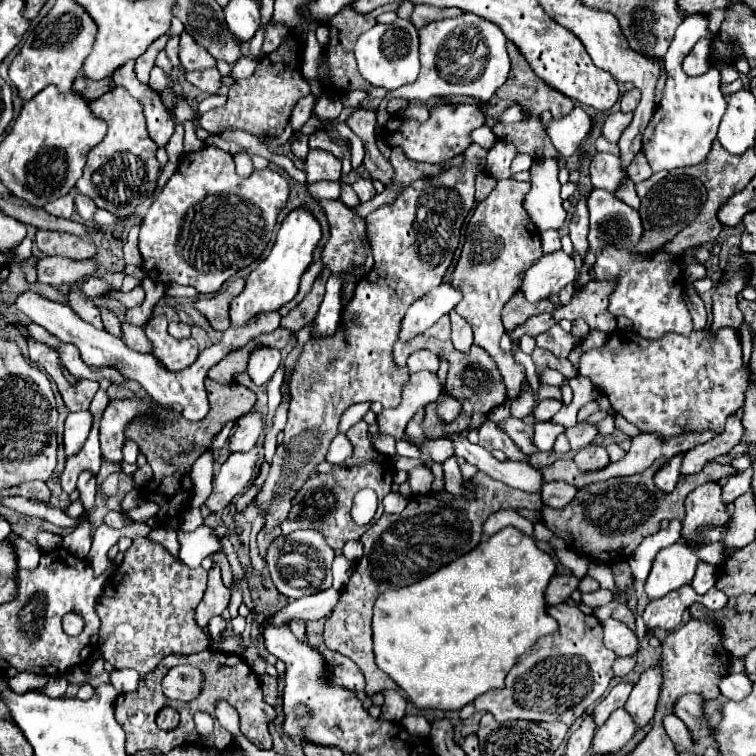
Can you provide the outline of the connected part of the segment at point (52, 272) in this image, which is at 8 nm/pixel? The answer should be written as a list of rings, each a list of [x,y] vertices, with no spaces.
[[[51,256],[51,258],[41,258],[37,262],[37,278],[39,282],[45,284],[55,284],[55,286],[63,286],[63,284],[71,284],[87,274],[91,274],[95,270],[95,262],[91,260],[69,260],[69,258],[61,258],[61,256]]]

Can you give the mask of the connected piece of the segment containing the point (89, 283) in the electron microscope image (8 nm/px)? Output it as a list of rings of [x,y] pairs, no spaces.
[[[87,278],[87,280],[82,283],[81,288],[87,296],[93,296],[95,300],[99,300],[109,286],[107,286],[101,278]]]

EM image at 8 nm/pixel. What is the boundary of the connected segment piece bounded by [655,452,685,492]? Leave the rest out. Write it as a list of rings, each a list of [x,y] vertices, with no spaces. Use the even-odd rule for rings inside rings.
[[[675,454],[667,466],[663,466],[657,474],[655,474],[655,484],[663,490],[663,492],[671,492],[677,484],[677,480],[681,478],[681,464],[683,464],[683,458],[685,454]]]

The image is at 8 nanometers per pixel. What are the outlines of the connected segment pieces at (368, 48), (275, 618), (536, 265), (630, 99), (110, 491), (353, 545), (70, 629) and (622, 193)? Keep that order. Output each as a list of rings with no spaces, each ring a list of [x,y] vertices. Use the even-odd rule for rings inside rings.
[[[397,18],[393,24],[375,24],[371,30],[363,32],[355,44],[355,58],[359,74],[373,86],[383,86],[387,90],[401,88],[419,78],[419,32],[409,20]]]
[[[335,588],[323,590],[319,594],[311,594],[307,598],[299,598],[287,604],[283,610],[275,612],[269,618],[271,626],[283,626],[289,622],[309,622],[309,620],[323,620],[327,618],[341,600],[341,592]]]
[[[563,250],[543,254],[521,276],[519,290],[529,302],[541,302],[573,282],[573,258]]]
[[[629,90],[629,92],[625,92],[623,94],[623,98],[621,98],[621,110],[623,112],[633,112],[635,110],[635,106],[639,104],[639,98],[641,98],[641,94],[639,94],[639,90]]]
[[[112,473],[107,477],[105,482],[102,484],[102,490],[107,498],[117,494],[119,480],[118,477],[118,473]]]
[[[347,542],[343,546],[343,554],[351,560],[351,562],[357,562],[361,556],[363,556],[363,546],[361,542]]]
[[[69,612],[62,618],[62,627],[66,634],[69,636],[77,636],[83,632],[85,628],[85,622],[83,622],[83,616],[77,614],[77,612]]]
[[[627,180],[627,186],[623,186],[623,190],[617,190],[617,192],[615,192],[615,196],[617,196],[617,198],[621,198],[623,202],[627,202],[627,204],[629,204],[629,206],[633,206],[633,208],[639,208],[641,198],[637,196],[635,186],[633,186],[633,182],[631,182],[631,180]]]

